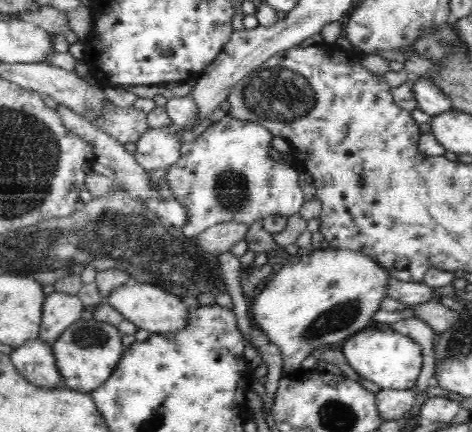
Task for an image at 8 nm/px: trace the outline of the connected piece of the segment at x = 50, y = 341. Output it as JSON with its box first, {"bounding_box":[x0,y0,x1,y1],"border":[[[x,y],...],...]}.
{"bounding_box":[40,292,83,347],"border":[[[59,292],[48,295],[41,319],[40,341],[52,347],[69,325],[81,320],[83,311],[83,303],[75,295]]]}

